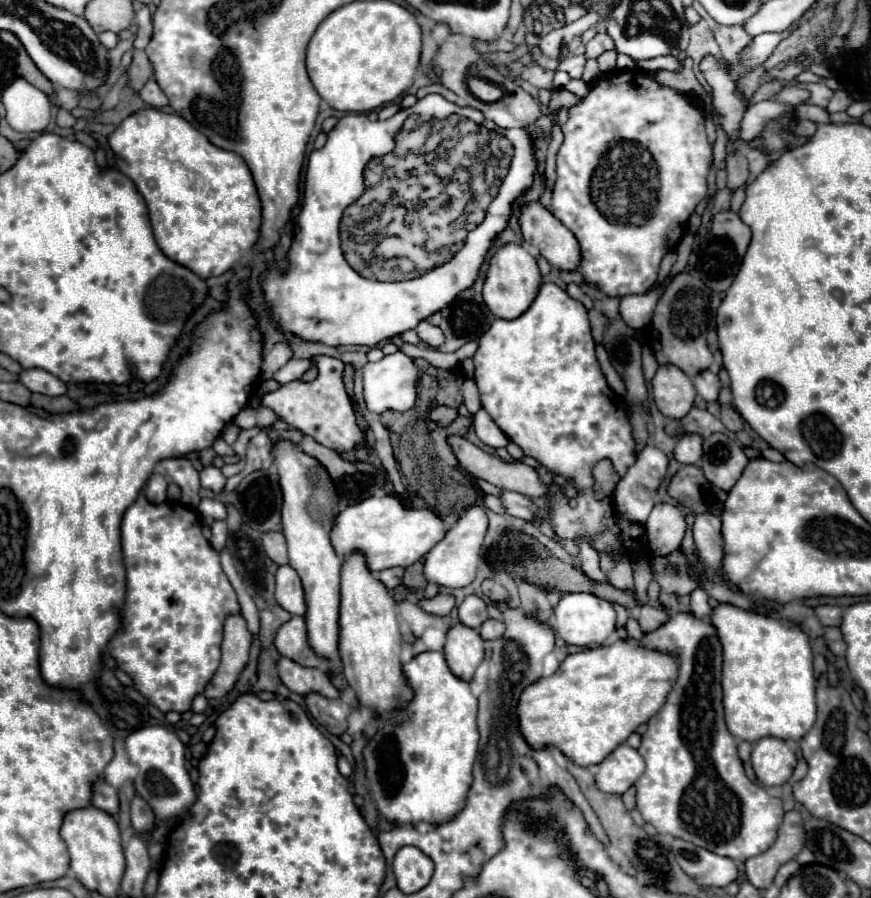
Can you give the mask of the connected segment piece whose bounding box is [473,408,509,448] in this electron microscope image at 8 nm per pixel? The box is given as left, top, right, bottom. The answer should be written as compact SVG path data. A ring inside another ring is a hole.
M483 408L473 416L473 428L475 428L477 438L487 446L501 448L509 444L509 438L497 428L497 424L491 420L491 416Z

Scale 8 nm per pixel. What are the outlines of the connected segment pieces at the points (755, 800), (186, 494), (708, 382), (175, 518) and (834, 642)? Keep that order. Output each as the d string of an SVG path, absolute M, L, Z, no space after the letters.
M675 614L661 628L645 634L639 642L647 650L671 654L679 662L679 678L669 692L663 708L649 718L647 730L641 736L639 754L645 760L645 772L635 782L637 810L643 820L653 824L659 834L671 834L707 848L719 856L745 862L751 856L765 852L779 830L783 818L781 798L769 794L765 788L753 784L743 770L743 762L737 756L737 740L729 734L723 720L721 704L721 644L715 628L695 618L693 614Z
M169 458L169 460L163 460L161 466L171 476L171 480L181 488L181 502L191 508L197 508L201 500L199 498L201 484L193 464L187 458Z
M705 370L705 372L701 372L701 374L695 376L693 384L695 384L697 394L705 402L717 402L719 390L721 390L721 382L719 382L719 376L717 374L713 374L711 370Z
M141 492L135 500L135 504L131 504L123 516L123 524L121 524L121 544L123 544L123 564L125 564L125 570L127 570L127 598L125 598L125 608L123 608L123 628L121 632L109 642L109 654L117 660L119 668L123 672L127 672L133 682L135 682L135 688L139 688L139 692L153 704L157 706L161 712L169 712L169 710L175 710L175 712L187 712L191 710L191 702L195 698L195 694L201 694L205 690L205 684L211 680L211 676L215 674L217 666L219 666L219 658L221 658L221 638L223 638L223 620L227 614L237 614L239 612L239 604L237 604L237 596L235 596L235 590L233 586L229 584L223 568L221 568L221 562L219 562L219 554L211 548L211 544L205 540L205 536L201 534L201 524L199 524L199 518L197 514L191 510L191 508L183 508L181 504L149 504L145 494Z
M827 628L827 630L825 630L825 642L827 642L829 650L831 650L835 656L845 656L847 644L845 644L843 634L841 634L839 628Z

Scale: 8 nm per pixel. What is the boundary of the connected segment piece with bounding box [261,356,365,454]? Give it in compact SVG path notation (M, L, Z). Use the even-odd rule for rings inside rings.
M313 356L311 362L319 370L319 376L313 382L283 384L279 390L265 394L261 398L261 404L271 408L291 428L315 438L319 444L323 444L325 448L331 448L339 454L365 446L365 434L357 424L349 394L343 384L345 364L331 356Z

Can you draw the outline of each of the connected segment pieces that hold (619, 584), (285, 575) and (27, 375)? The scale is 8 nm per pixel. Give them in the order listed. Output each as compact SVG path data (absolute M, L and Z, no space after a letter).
M601 554L601 570L615 588L633 590L633 570L627 558L615 562L609 554Z
M279 566L275 574L275 600L289 614L295 614L295 616L305 614L301 580L291 566Z
M31 368L31 370L23 370L19 374L19 380L23 386L27 386L31 392L39 392L45 396L65 396L67 394L67 386L65 382L61 382L57 376L41 370L41 368Z

